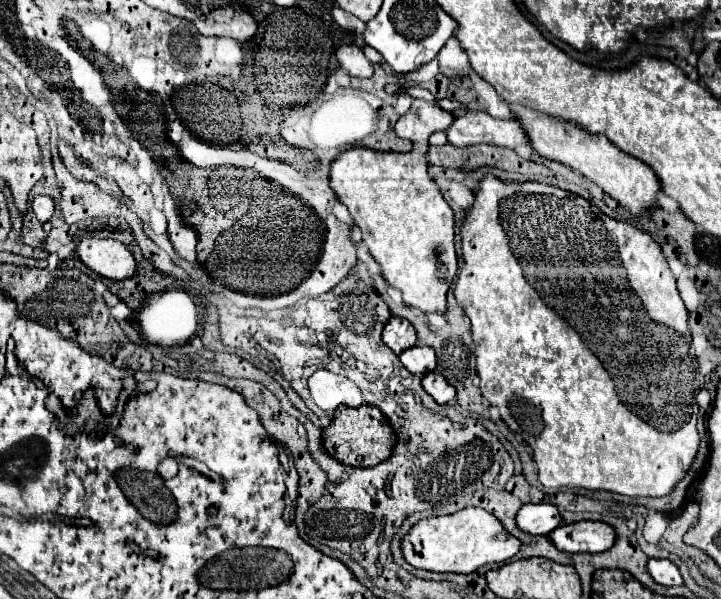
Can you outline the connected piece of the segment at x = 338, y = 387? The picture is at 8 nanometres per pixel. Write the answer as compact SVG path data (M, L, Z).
M317 370L309 378L309 390L315 404L329 414L333 414L341 404L349 408L359 408L365 404L363 392L353 380L329 370Z

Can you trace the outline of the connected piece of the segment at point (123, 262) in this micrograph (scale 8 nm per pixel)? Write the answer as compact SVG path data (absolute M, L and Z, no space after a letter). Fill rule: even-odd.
M83 238L77 256L85 266L111 280L125 280L137 272L137 262L125 244L111 238Z

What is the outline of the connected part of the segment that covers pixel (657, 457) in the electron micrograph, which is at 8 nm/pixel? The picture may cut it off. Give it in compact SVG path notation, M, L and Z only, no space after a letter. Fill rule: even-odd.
M485 174L479 190L475 192L473 206L465 212L461 224L461 246L463 246L463 270L455 286L455 298L471 320L477 374L481 378L481 392L491 406L499 408L505 424L523 436L533 448L537 460L539 480L547 488L581 486L591 490L609 490L625 496L665 496L689 470L697 446L697 414L695 402L697 392L703 388L699 380L697 356L691 346L691 332L687 326L687 308L679 296L675 276L661 252L661 246L643 230L627 222L619 222L603 214L595 204L579 194L567 192L557 186L541 182L509 182L493 174Z

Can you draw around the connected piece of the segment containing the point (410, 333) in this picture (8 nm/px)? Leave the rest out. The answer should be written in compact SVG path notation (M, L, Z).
M391 316L389 322L385 324L385 330L383 330L383 342L395 354L401 354L401 352L405 352L405 350L415 346L417 334L415 334L415 328L407 320Z

